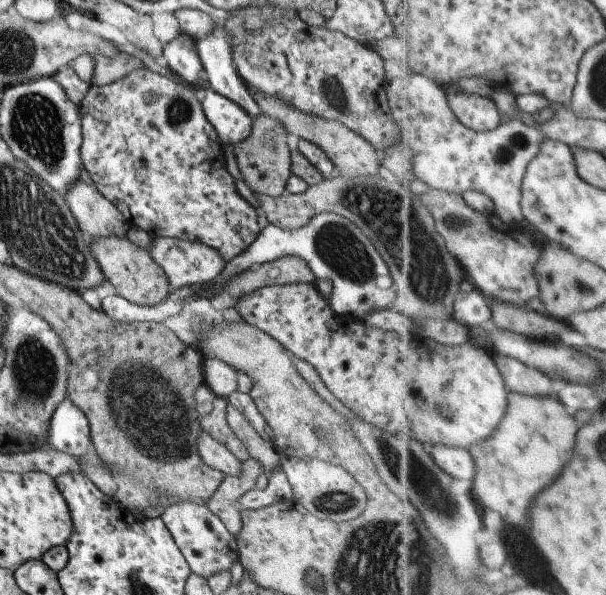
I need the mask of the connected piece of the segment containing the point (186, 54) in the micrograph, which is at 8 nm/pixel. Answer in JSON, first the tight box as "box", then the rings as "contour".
{"box":[162,32,204,88],"contour":[[[181,32],[178,39],[170,41],[162,50],[162,63],[173,74],[180,76],[182,82],[197,88],[199,78],[204,75],[194,40]]]}

